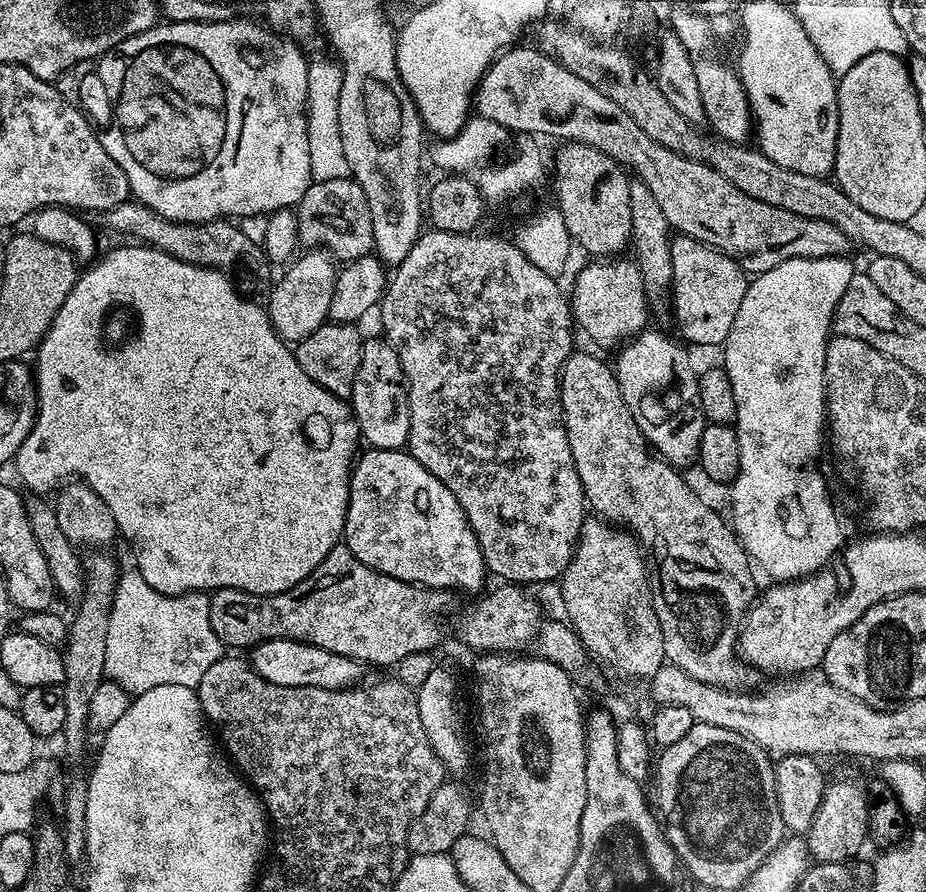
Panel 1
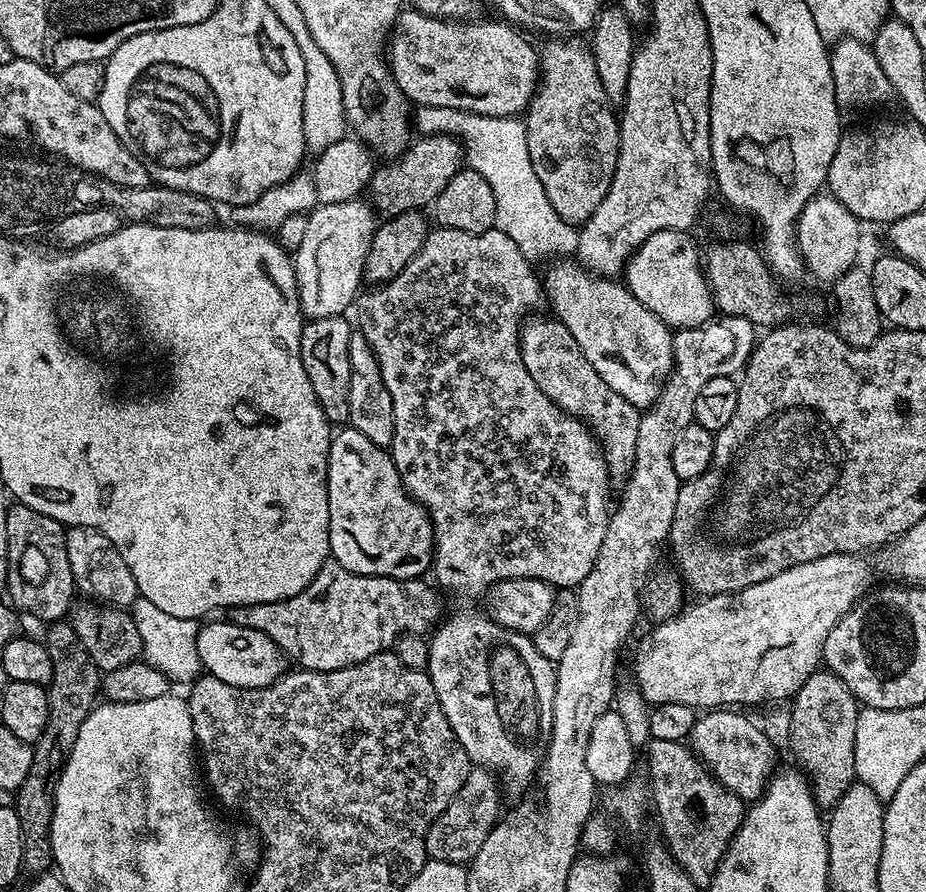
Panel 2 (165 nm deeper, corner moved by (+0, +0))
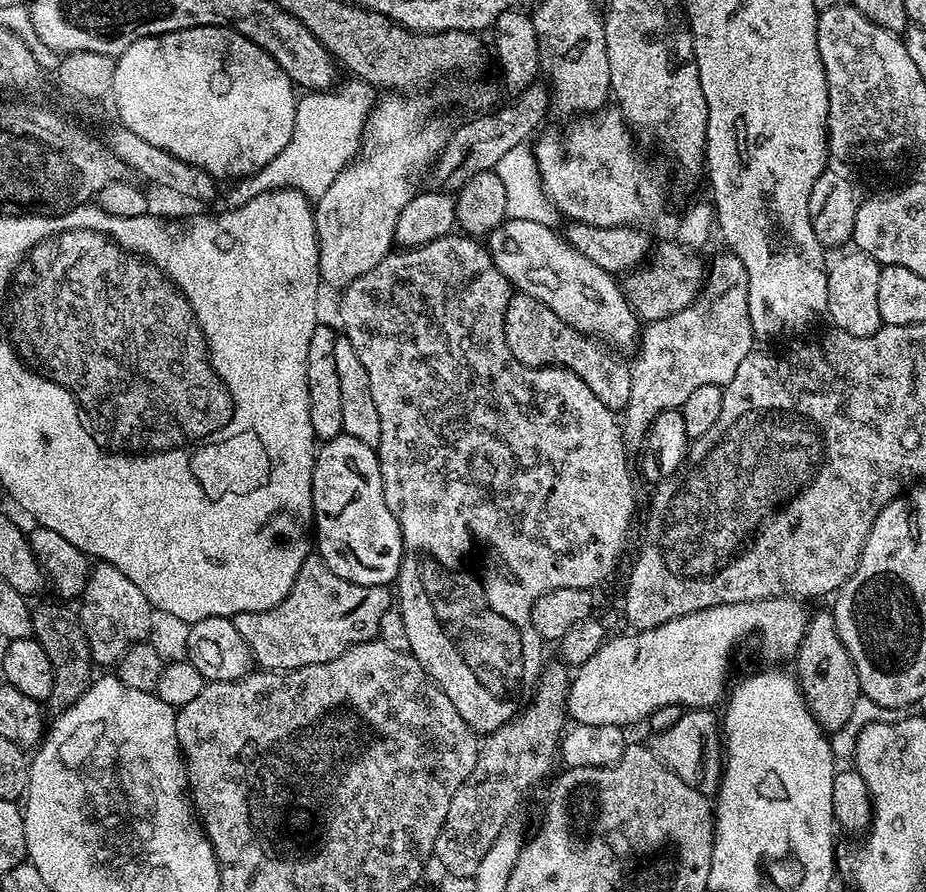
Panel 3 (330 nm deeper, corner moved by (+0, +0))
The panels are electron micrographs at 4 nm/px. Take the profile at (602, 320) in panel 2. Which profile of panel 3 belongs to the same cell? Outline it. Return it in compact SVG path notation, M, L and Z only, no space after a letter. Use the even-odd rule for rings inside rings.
M507 219L488 235L486 247L494 258L494 266L498 266L500 276L511 284L517 293L538 298L538 302L550 306L550 310L554 310L554 314L558 314L562 322L574 326L574 330L594 336L616 350L628 347L631 349L637 343L642 324L625 298L624 289L618 283L617 277L602 270L602 266L594 266L590 258L578 254L578 250L566 243L563 235L555 227L539 222Z

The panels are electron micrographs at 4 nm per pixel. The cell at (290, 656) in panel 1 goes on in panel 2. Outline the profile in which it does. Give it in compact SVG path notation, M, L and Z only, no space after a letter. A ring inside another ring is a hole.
M216 620L213 624L204 624L198 634L198 658L200 667L207 675L218 678L222 682L230 682L230 686L239 688L261 688L270 686L280 679L286 671L286 656L266 634L238 626L231 622Z

